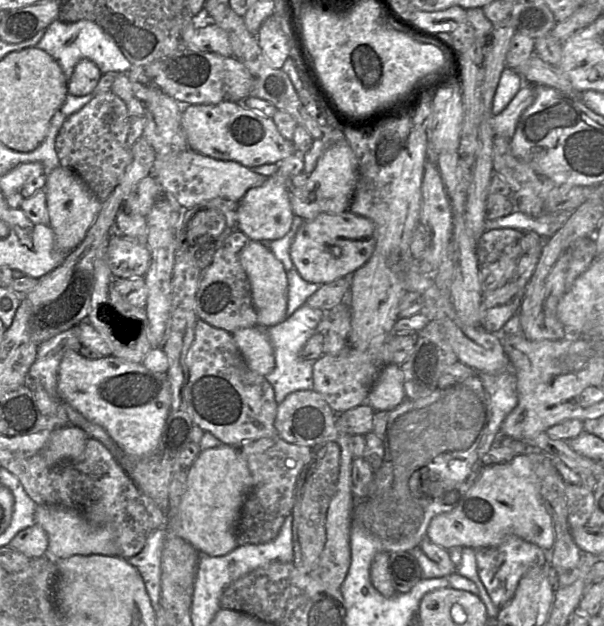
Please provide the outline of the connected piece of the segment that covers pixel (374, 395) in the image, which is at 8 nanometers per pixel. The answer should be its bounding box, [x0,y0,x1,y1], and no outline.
[367,363,405,411]

